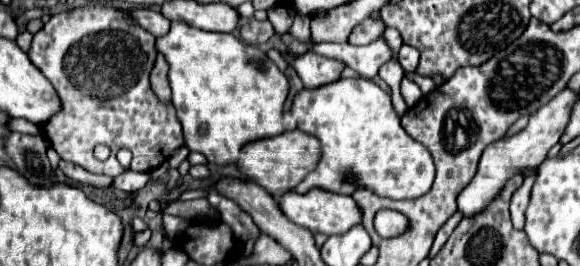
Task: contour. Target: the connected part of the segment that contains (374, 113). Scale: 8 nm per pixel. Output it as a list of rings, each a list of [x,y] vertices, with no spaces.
[[[340,78],[320,88],[304,88],[294,96],[290,112],[298,130],[316,136],[322,148],[316,170],[296,186],[296,192],[304,194],[310,188],[322,188],[338,194],[354,194],[358,188],[368,188],[392,200],[412,200],[430,192],[436,174],[432,156],[406,134],[392,108],[390,94],[376,82]]]

